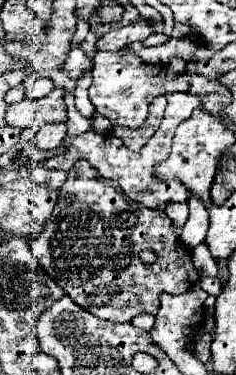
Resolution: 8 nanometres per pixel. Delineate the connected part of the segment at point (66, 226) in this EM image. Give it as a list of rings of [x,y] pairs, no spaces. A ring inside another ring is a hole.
[[[81,159],[75,165],[77,167],[69,171],[63,189],[59,191],[59,201],[51,219],[45,223],[41,235],[33,241],[33,255],[39,267],[47,271],[47,275],[65,291],[67,297],[99,319],[125,323],[139,313],[157,315],[161,293],[181,295],[199,281],[199,271],[191,261],[191,251],[187,251],[187,247],[177,239],[173,225],[163,211],[153,211],[133,201],[127,201],[125,207],[113,203],[113,199],[107,203],[101,193],[93,193],[93,169],[89,163]],[[143,249],[153,249],[157,253],[157,261],[153,265],[145,265],[139,259]]]

